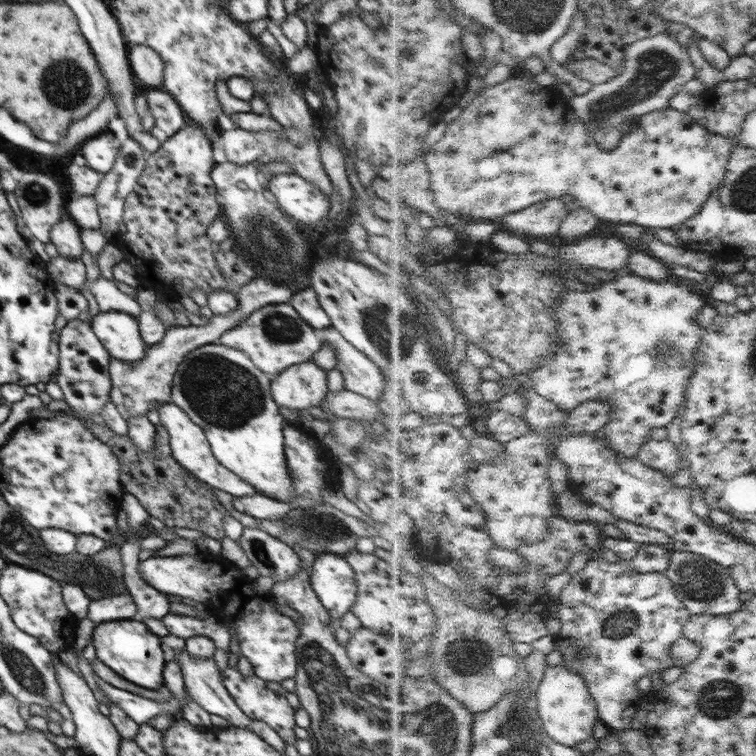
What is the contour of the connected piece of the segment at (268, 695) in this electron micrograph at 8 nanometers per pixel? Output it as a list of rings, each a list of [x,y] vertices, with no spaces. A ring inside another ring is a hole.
[[[237,666],[226,667],[221,671],[221,676],[226,691],[230,693],[234,702],[244,714],[248,715],[252,720],[263,720],[279,734],[286,745],[287,743],[295,745],[296,740],[298,740],[294,734],[294,726],[296,726],[294,720],[295,710],[286,699],[287,691],[283,688],[282,683],[262,680],[256,675],[244,680],[244,676],[238,672]]]

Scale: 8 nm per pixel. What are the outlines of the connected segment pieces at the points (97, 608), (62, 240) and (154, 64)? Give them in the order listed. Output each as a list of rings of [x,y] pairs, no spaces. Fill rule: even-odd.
[[[130,594],[106,597],[89,604],[86,618],[95,625],[102,622],[133,619],[137,614],[135,601]]]
[[[70,216],[64,217],[50,229],[50,242],[54,244],[58,253],[68,259],[76,259],[85,252],[80,239],[80,228]]]
[[[134,44],[128,47],[129,64],[133,75],[149,88],[159,88],[164,82],[164,66],[150,46]]]

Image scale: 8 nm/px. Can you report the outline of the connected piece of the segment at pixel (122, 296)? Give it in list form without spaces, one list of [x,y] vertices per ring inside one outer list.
[[[99,277],[87,285],[90,294],[96,298],[100,311],[125,312],[135,317],[142,315],[140,304],[133,297],[121,292],[114,280]]]

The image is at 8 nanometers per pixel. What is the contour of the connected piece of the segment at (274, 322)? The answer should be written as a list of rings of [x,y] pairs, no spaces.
[[[272,303],[256,309],[246,321],[222,334],[216,343],[242,349],[264,374],[275,378],[293,364],[310,361],[322,346],[319,331],[312,328],[289,303]]]

